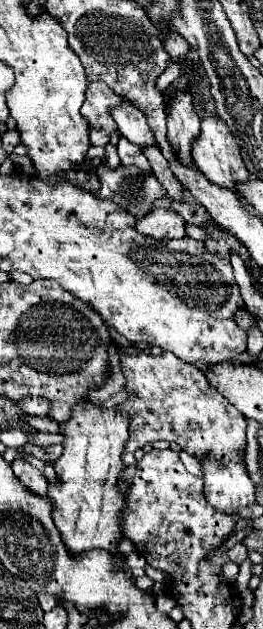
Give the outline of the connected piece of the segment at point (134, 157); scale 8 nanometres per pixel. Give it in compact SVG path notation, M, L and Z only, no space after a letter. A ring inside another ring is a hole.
M121 136L119 138L119 144L117 144L119 148L119 158L121 158L121 164L125 164L125 166L131 166L131 164L135 164L135 166L139 166L143 172L149 172L149 162L147 162L147 158L141 154L141 148L139 146L133 146L125 136Z

